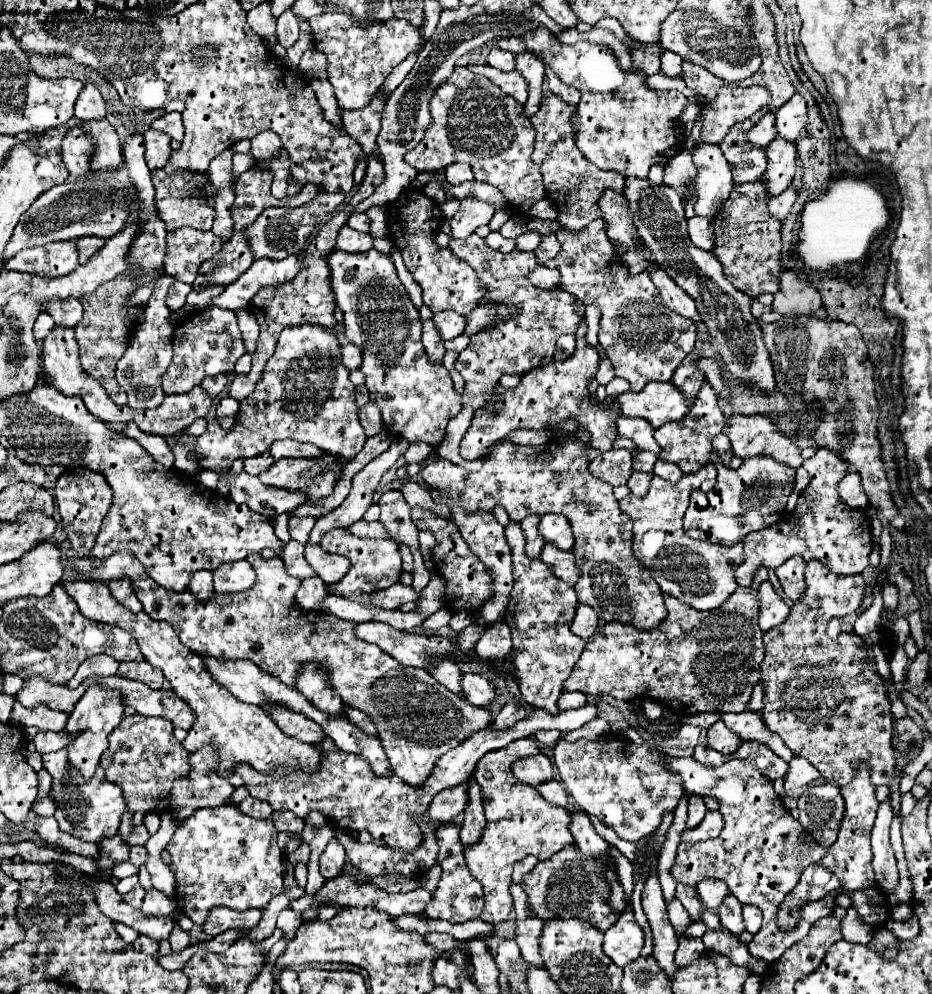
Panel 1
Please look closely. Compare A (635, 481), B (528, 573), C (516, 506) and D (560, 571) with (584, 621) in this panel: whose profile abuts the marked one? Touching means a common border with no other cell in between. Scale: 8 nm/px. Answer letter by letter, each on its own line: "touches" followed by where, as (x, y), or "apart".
A: apart
B: touches (571, 623)
C: touches (591, 608)
D: apart

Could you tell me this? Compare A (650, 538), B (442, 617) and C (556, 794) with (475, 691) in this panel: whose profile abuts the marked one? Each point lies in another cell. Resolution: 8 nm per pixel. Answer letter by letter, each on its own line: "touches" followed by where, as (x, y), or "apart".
A: apart
B: apart
C: apart

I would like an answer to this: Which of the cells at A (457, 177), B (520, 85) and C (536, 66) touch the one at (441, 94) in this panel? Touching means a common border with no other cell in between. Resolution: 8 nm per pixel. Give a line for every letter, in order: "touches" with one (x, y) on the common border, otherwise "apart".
A: touches (465, 162)
B: touches (495, 84)
C: touches (523, 113)

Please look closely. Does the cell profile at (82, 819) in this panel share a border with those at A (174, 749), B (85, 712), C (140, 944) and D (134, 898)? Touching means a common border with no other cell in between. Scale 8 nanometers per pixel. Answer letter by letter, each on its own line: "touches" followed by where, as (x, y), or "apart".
A: touches (114, 784)
B: touches (92, 776)
C: apart
D: apart

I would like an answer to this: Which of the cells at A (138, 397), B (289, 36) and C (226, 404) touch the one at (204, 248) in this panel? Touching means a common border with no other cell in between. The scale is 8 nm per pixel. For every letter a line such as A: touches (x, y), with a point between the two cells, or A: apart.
A: touches (170, 275)
B: apart
C: apart

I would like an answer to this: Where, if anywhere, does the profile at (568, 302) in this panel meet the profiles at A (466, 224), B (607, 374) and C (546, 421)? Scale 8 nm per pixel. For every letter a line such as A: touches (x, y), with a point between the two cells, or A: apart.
A: touches (463, 238)
B: apart
C: touches (538, 367)

